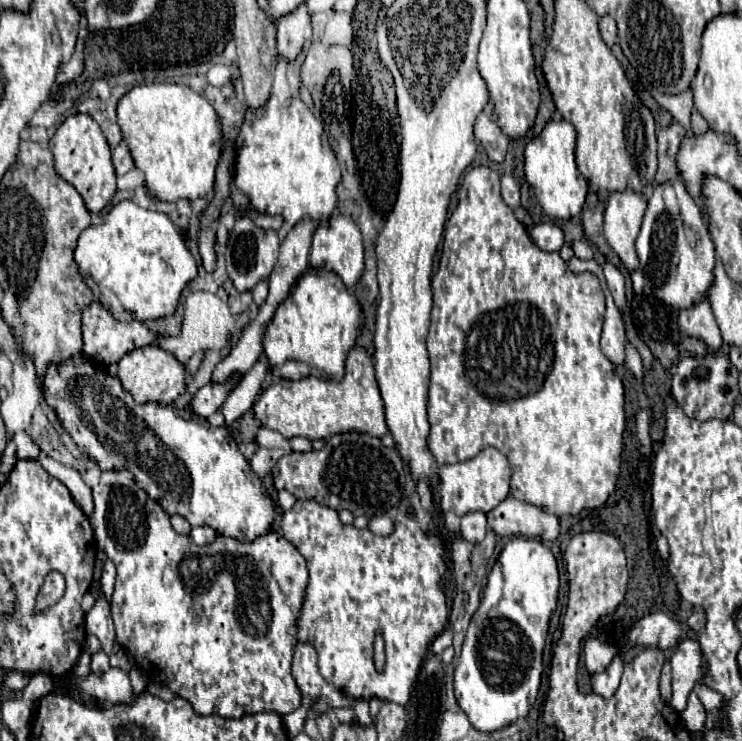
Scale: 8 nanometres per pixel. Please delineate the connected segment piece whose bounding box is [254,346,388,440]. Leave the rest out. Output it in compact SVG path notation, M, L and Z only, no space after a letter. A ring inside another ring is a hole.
M358 346L348 354L346 376L340 382L324 382L312 376L300 380L280 380L262 393L254 408L254 418L264 428L280 432L286 440L296 436L318 440L348 430L382 438L388 432L384 422L384 402L374 378L374 364Z

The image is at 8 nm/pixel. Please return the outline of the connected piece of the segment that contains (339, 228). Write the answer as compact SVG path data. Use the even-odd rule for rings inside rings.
M334 214L330 220L330 228L326 228L326 226L316 228L314 238L312 238L310 266L332 270L334 274L338 274L342 278L342 282L350 290L354 290L356 284L360 282L360 276L364 274L364 244L362 244L362 232L360 232L358 224L344 214Z

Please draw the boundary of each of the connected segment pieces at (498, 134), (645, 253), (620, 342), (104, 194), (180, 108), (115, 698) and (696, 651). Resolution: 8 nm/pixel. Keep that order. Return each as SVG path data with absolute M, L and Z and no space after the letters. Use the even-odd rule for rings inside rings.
M488 110L480 112L480 116L476 118L476 124L474 124L474 138L486 150L486 154L492 162L496 162L496 164L504 162L506 148L508 148L508 138L496 126L496 122L492 118L492 112L488 112Z
M676 182L674 190L678 196L678 214L670 214L664 208L662 198L648 200L644 222L636 238L636 252L640 258L640 270L646 276L648 292L652 292L662 302L678 310L690 308L694 302L706 296L706 290L712 284L714 244L702 222L702 212L696 208L682 182ZM686 228L698 234L698 244L692 244L686 238Z
M610 294L608 296L608 306L606 306L606 314L604 314L604 328L602 328L602 352L604 356L614 364L624 364L624 344L626 344L626 336L624 336L624 324L620 318L618 308L614 306L614 300ZM612 300L612 306L610 306Z
M74 114L66 118L52 136L50 150L54 154L56 172L78 190L88 212L100 214L116 194L116 172L112 164L112 154L100 126L86 114Z
M146 84L134 86L118 104L118 124L122 128L124 140L132 152L136 166L146 176L148 192L160 200L196 200L212 194L216 180L216 166L222 156L222 130L220 116L214 106L194 92L190 86L180 84Z
M110 668L104 674L88 674L80 678L80 690L96 700L106 700L108 704L134 702L132 686L128 674L120 668Z
M694 638L680 640L671 657L672 698L669 704L673 710L682 713L694 686L702 684L704 676L708 676L708 658L704 656L700 642Z

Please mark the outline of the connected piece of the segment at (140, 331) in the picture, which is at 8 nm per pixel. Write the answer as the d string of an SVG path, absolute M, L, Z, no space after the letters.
M92 302L88 304L88 308L84 308L82 332L84 332L84 354L96 364L104 364L104 366L116 364L126 352L134 348L158 344L158 334L146 328L140 320L128 320L128 322L116 320L100 302Z

